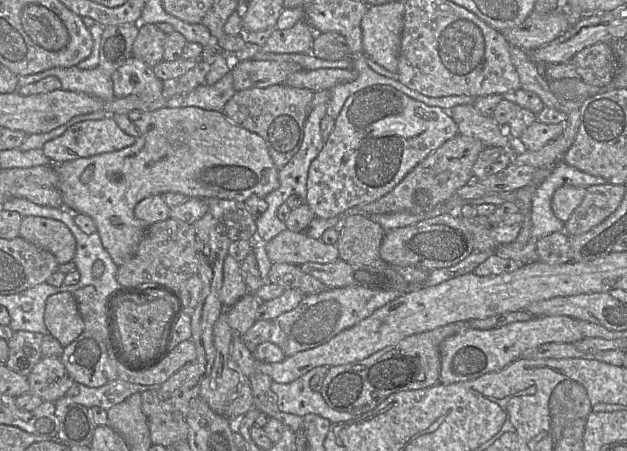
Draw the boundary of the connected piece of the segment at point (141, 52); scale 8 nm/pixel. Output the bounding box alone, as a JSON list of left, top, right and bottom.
[132,24,167,67]

